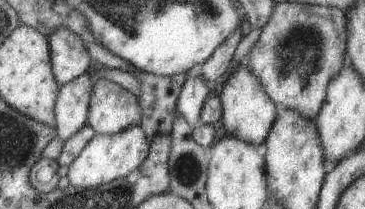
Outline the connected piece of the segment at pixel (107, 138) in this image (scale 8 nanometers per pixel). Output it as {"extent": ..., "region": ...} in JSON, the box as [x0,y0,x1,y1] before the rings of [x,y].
{"extent":[66,124,148,188],"region":[[[139,124],[119,133],[94,133],[79,155],[68,165],[66,174],[68,183],[77,188],[94,188],[98,185],[108,184],[111,180],[123,177],[135,169],[147,157],[148,152],[148,141]]]}

